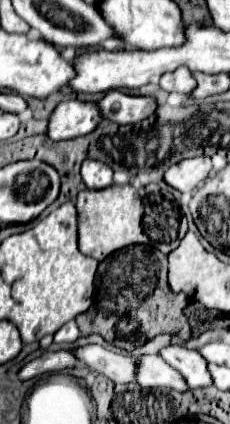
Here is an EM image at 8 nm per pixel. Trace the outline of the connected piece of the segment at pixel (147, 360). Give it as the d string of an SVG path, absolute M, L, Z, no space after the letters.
M142 356L140 374L136 376L136 380L144 388L170 388L176 392L188 390L182 374L168 366L160 356Z

